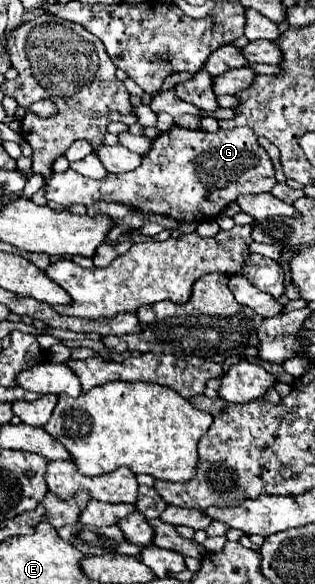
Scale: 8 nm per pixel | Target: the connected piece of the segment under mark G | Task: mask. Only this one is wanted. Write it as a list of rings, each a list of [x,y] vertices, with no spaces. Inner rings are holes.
[[[171,126],[167,132],[161,132],[153,142],[149,152],[141,156],[141,166],[137,170],[125,172],[125,174],[113,174],[109,172],[103,180],[93,180],[87,176],[81,176],[75,170],[65,172],[53,172],[53,176],[47,182],[45,198],[49,202],[61,204],[61,206],[93,206],[99,200],[105,202],[117,202],[123,206],[129,206],[131,210],[137,210],[139,214],[161,214],[169,216],[177,222],[207,222],[211,218],[221,216],[221,212],[237,200],[239,194],[245,194],[245,182],[243,180],[263,180],[263,192],[269,192],[275,186],[275,170],[269,160],[269,154],[257,144],[257,134],[249,126],[239,126],[233,130],[217,130],[217,132],[205,132],[205,130],[189,130],[181,126]]]

